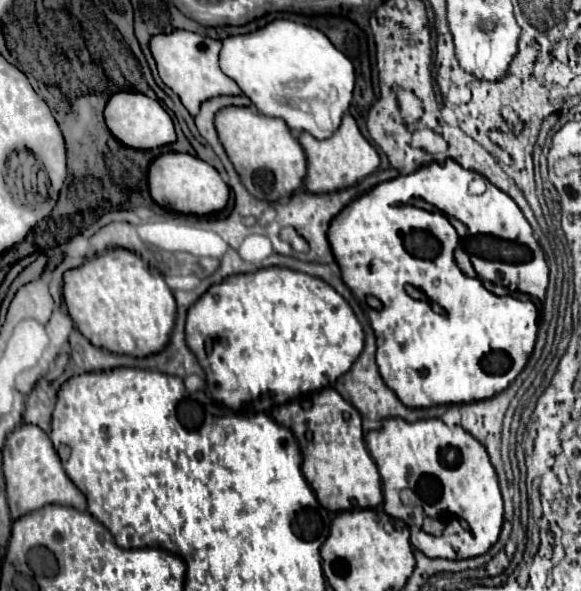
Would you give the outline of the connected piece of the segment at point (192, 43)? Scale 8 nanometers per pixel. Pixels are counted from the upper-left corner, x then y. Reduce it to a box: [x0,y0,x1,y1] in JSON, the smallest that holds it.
[149,30,239,114]

